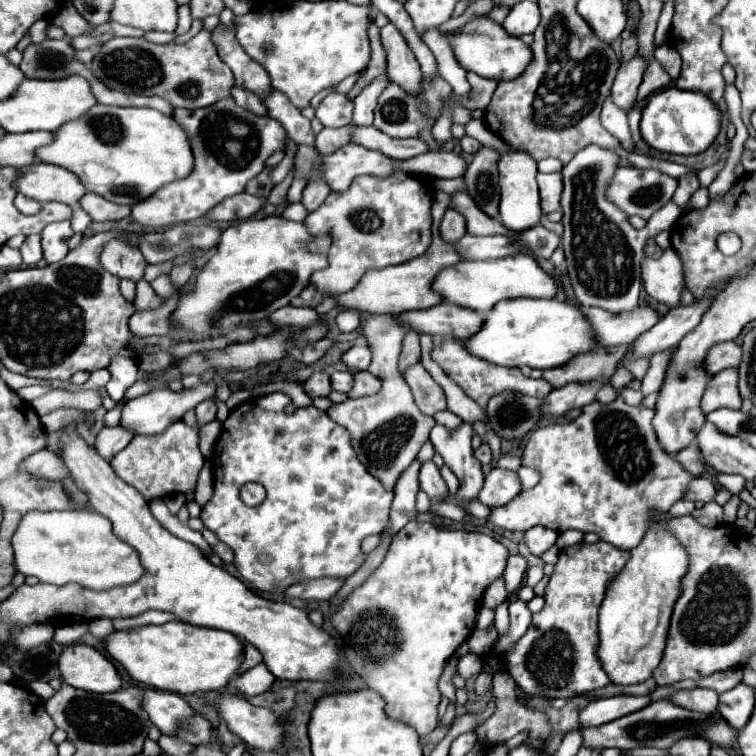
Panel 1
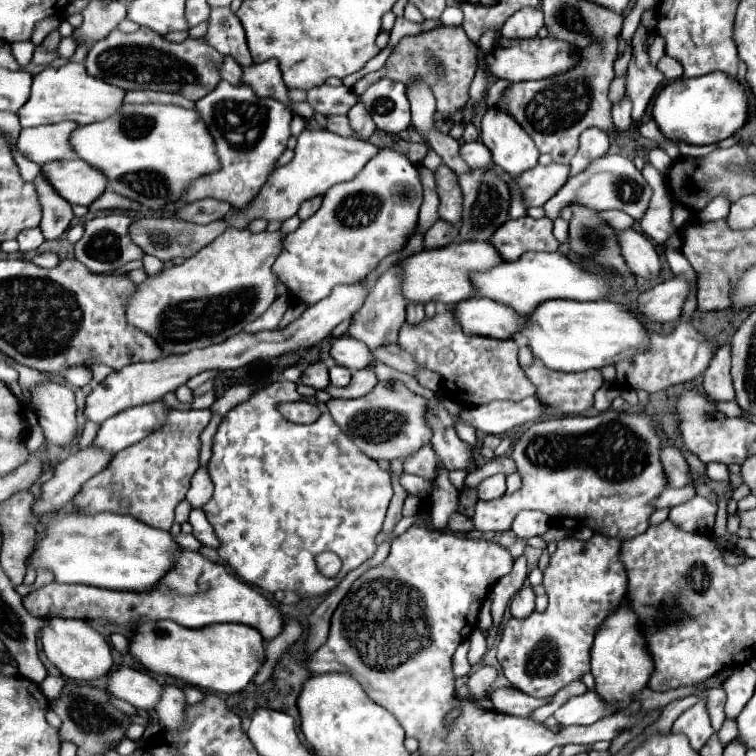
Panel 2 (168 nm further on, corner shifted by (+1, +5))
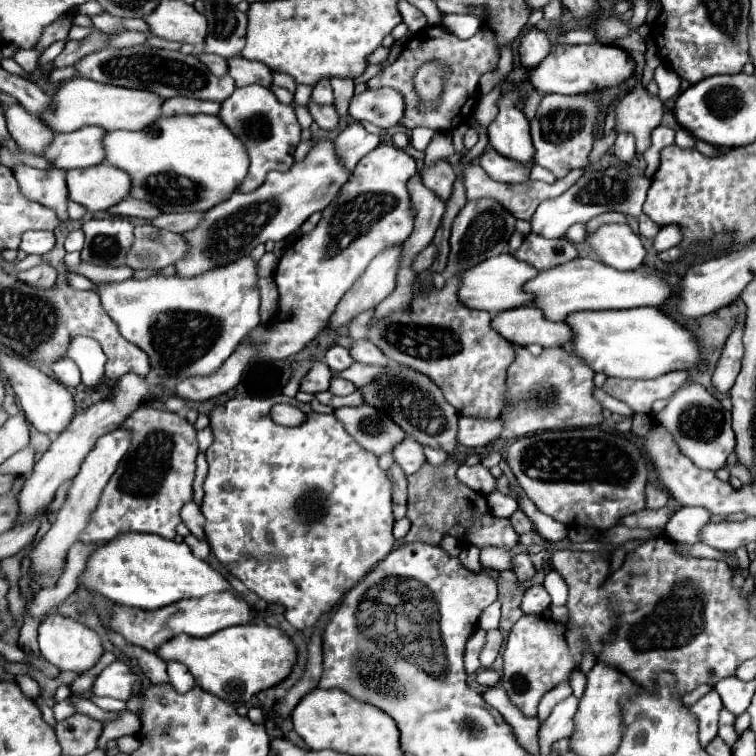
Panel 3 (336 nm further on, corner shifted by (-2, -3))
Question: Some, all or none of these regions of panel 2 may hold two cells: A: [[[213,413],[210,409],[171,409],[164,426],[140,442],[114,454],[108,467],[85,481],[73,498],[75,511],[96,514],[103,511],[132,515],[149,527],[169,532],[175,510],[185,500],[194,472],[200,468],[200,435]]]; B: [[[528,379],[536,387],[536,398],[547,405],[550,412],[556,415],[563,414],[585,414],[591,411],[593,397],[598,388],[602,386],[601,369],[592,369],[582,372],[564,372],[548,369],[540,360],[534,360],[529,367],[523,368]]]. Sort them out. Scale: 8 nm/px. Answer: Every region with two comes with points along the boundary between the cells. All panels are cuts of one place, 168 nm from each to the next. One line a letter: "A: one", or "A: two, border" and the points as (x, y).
A: one
B: one

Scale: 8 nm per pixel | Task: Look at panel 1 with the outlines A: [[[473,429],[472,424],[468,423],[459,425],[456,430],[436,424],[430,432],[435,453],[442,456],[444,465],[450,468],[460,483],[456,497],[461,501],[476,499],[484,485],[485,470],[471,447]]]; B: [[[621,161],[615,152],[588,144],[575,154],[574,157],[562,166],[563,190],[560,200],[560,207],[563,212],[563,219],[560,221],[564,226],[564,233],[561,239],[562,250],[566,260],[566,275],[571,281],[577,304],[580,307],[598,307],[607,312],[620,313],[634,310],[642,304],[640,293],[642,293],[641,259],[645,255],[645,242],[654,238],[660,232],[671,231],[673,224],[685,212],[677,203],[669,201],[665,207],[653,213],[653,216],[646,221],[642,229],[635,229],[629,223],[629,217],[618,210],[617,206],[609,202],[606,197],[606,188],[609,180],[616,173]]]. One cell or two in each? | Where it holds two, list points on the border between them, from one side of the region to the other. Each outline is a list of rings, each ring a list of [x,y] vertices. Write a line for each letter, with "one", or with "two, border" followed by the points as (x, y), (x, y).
A: one
B: one

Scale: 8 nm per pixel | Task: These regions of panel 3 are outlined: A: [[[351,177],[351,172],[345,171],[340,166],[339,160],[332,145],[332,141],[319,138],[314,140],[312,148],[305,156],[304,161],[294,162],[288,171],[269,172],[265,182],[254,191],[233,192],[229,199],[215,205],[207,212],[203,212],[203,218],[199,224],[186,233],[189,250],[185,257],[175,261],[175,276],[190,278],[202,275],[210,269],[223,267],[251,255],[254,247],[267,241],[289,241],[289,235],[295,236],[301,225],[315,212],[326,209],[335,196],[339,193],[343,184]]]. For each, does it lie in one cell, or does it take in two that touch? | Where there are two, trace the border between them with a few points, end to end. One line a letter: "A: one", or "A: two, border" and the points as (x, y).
A: one

